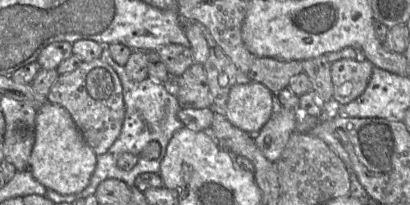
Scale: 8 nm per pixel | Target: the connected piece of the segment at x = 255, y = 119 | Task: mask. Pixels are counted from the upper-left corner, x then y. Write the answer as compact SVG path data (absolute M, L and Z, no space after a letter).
M251 81L230 89L222 111L231 124L254 137L270 119L273 103L274 94L265 85Z

